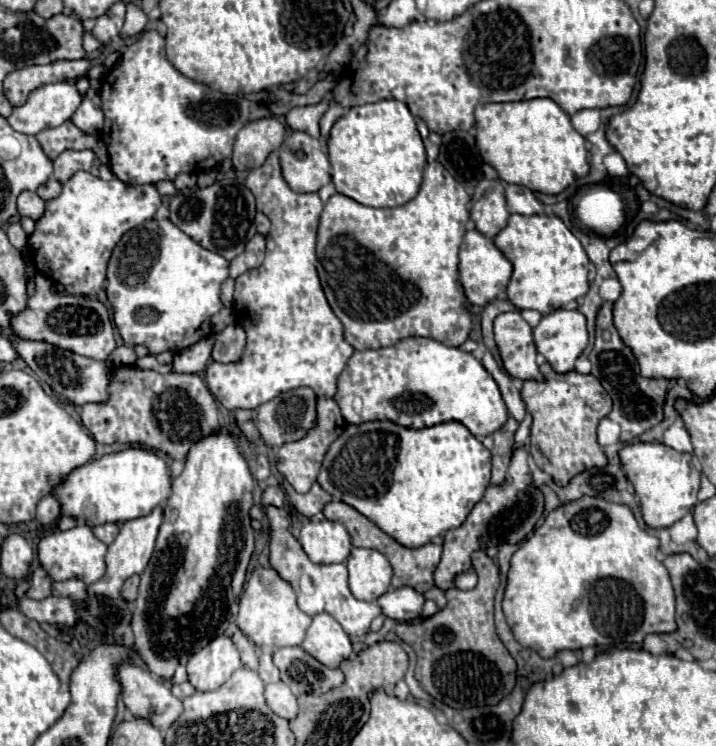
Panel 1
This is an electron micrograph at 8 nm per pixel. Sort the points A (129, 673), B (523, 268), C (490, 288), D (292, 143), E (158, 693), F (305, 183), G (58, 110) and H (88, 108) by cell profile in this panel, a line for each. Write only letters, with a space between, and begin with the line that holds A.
A E
B
C
D F
G
H

